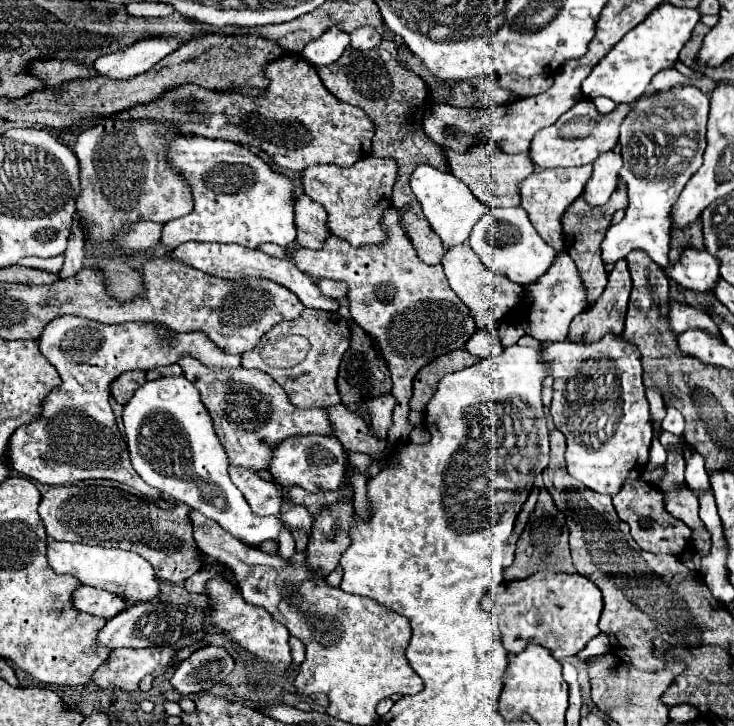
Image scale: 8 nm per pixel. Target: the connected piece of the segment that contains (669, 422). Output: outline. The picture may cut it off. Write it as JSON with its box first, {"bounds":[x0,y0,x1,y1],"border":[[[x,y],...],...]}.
{"bounds":[662,408,684,436],"border":[[[668,408],[666,418],[662,420],[662,428],[674,436],[682,436],[684,434],[684,418],[676,408]]]}

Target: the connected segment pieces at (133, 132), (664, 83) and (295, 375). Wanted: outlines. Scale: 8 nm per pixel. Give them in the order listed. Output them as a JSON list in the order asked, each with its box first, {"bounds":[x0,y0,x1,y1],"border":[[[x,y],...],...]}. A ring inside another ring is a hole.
[{"bounds":[74,118,194,302],"border":[[[108,118],[96,126],[82,130],[76,140],[76,146],[74,146],[74,154],[78,158],[78,168],[80,168],[80,172],[78,172],[80,192],[76,198],[76,210],[78,210],[78,216],[84,222],[86,230],[90,232],[88,242],[90,242],[90,252],[94,254],[94,266],[104,272],[108,292],[112,292],[112,296],[122,302],[142,296],[144,288],[142,288],[140,272],[128,268],[126,260],[116,252],[116,248],[112,248],[112,232],[118,232],[120,226],[124,228],[124,224],[132,224],[136,220],[152,220],[152,222],[166,224],[170,220],[190,214],[194,208],[194,198],[192,198],[192,190],[190,190],[188,182],[174,168],[170,168],[168,158],[166,158],[168,144],[176,136],[180,136],[180,132],[172,124],[158,124],[152,120],[112,120],[112,118]]]},{"bounds":[652,68,688,90],"border":[[[668,68],[664,72],[656,74],[656,80],[652,80],[652,86],[656,90],[664,90],[664,88],[672,88],[676,84],[686,84],[688,78],[684,78],[676,68]]]},{"bounds":[242,308,350,408],"border":[[[304,308],[298,318],[288,320],[288,322],[280,322],[270,332],[266,332],[266,336],[260,340],[260,346],[256,344],[252,350],[244,352],[242,354],[242,368],[258,368],[258,370],[264,370],[266,374],[270,374],[288,392],[292,404],[296,404],[300,408],[328,408],[328,406],[334,406],[340,402],[336,378],[338,378],[338,368],[340,368],[342,356],[348,350],[348,346],[350,346],[350,326],[338,312],[316,312],[316,310]],[[288,334],[300,334],[300,336],[308,338],[312,348],[310,348],[306,360],[294,368],[266,366],[260,358],[260,348],[266,344],[268,338],[288,336]]]}]

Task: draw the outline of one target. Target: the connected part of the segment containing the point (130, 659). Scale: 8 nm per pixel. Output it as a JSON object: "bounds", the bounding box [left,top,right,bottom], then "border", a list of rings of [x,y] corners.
{"bounds":[94,646,179,692],"border":[[[169,646],[116,649],[110,654],[104,668],[100,668],[94,676],[94,682],[100,688],[120,688],[126,692],[136,692],[138,682],[146,674],[154,674],[154,678],[162,676],[168,670],[168,664],[179,650]]]}

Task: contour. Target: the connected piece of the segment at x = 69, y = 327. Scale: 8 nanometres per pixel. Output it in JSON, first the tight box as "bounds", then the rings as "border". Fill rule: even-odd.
{"bounds":[8,316,240,498],"border":[[[60,316],[52,320],[40,340],[40,352],[50,360],[62,378],[62,386],[50,392],[42,404],[40,420],[20,426],[8,442],[8,466],[42,484],[74,484],[74,480],[106,478],[128,484],[136,492],[158,498],[160,494],[136,476],[124,438],[114,422],[110,408],[110,382],[126,370],[148,371],[156,366],[176,364],[182,356],[192,356],[208,366],[240,366],[238,354],[226,354],[216,348],[204,332],[178,334],[166,324],[152,322],[126,322],[126,324],[100,324],[78,316]]]}

